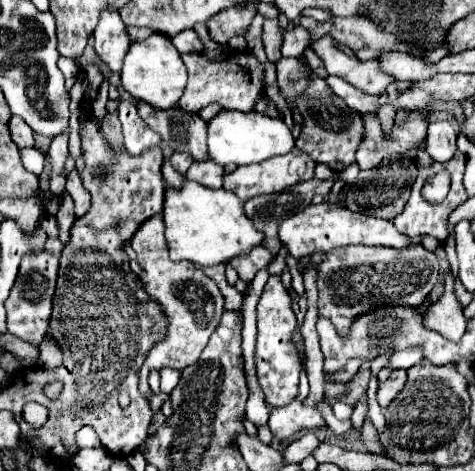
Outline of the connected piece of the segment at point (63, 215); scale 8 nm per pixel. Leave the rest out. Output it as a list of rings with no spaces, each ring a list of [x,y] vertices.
[[[64,194],[62,200],[60,200],[60,210],[56,214],[56,222],[58,222],[58,238],[62,240],[62,244],[68,244],[68,236],[70,236],[70,228],[76,220],[76,214],[74,214],[74,202],[70,198],[70,194]]]

